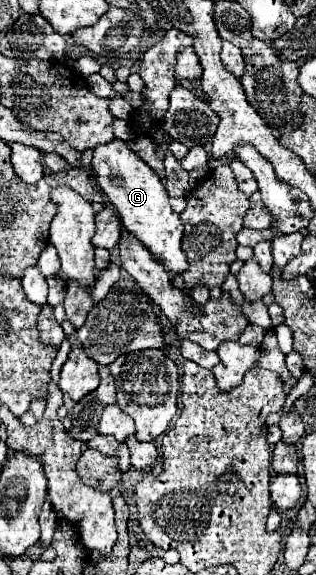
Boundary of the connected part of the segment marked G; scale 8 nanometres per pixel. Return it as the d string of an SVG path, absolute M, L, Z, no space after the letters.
M114 139L106 145L98 145L94 149L92 171L96 175L98 185L110 199L110 203L120 213L124 227L150 251L152 259L156 259L164 265L170 281L174 281L176 275L184 273L188 269L188 259L186 259L186 253L182 251L184 225L182 225L178 213L172 211L172 207L168 203L170 197L168 197L160 177L142 159L138 159L128 149L128 145L120 139Z

